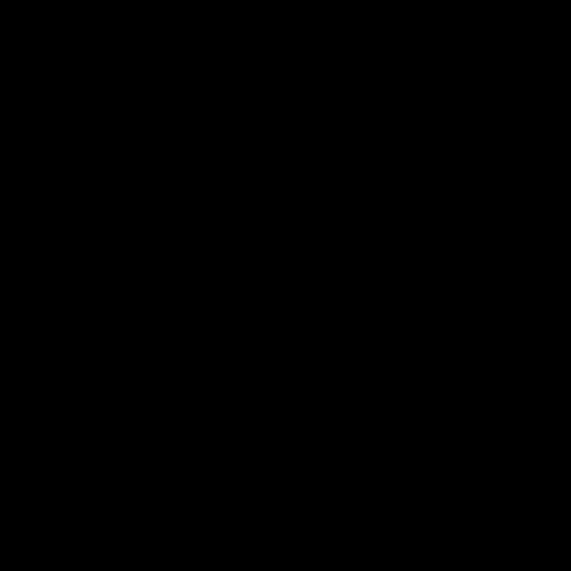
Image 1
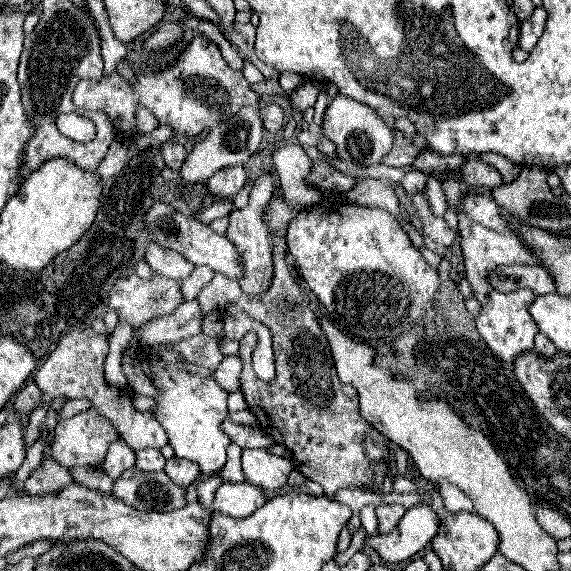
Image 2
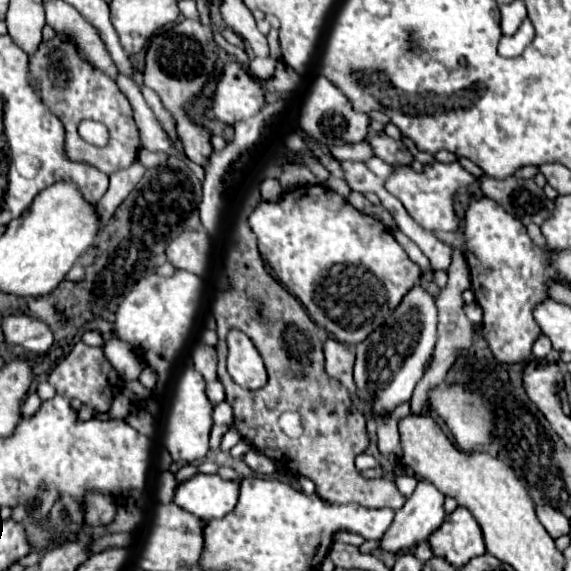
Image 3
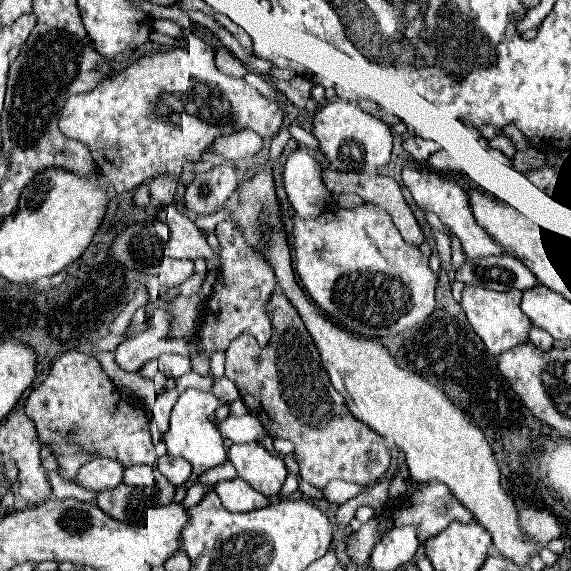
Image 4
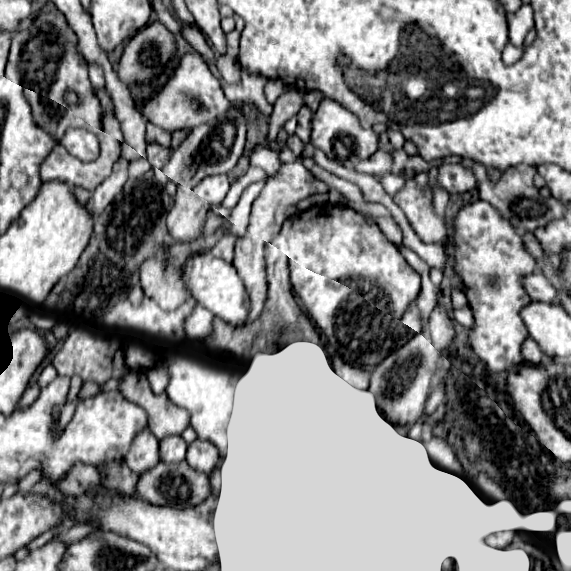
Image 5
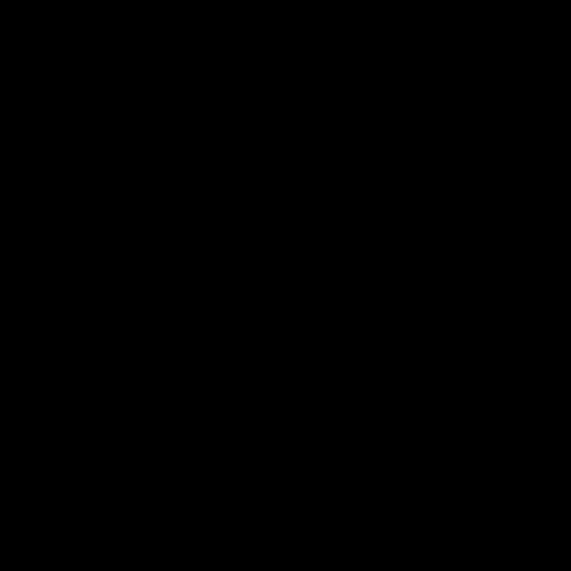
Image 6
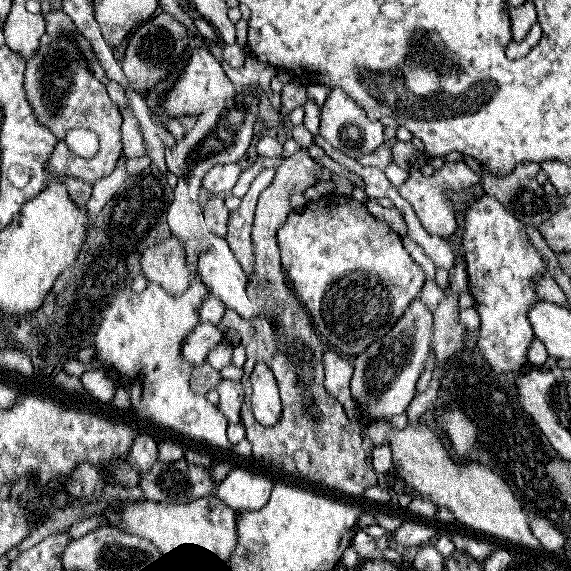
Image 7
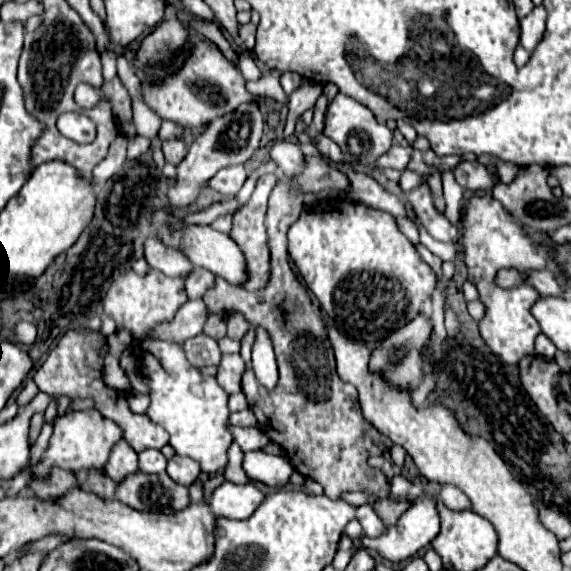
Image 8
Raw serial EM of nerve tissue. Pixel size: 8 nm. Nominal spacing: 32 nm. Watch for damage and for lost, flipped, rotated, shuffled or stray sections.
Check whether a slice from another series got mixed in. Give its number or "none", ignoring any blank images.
none

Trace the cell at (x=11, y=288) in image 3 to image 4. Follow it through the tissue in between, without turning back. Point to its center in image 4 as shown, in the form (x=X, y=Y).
(x=57, y=214)

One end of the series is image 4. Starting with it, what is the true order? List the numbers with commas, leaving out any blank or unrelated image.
4, 2, 8, 5, 7, 3

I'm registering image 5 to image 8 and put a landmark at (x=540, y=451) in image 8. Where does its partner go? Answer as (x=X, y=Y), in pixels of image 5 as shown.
(x=540, y=477)

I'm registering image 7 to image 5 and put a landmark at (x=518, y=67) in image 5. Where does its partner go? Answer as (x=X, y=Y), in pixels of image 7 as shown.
(x=522, y=64)

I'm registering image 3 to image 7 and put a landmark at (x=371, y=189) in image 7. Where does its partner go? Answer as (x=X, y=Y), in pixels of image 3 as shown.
(x=353, y=182)

